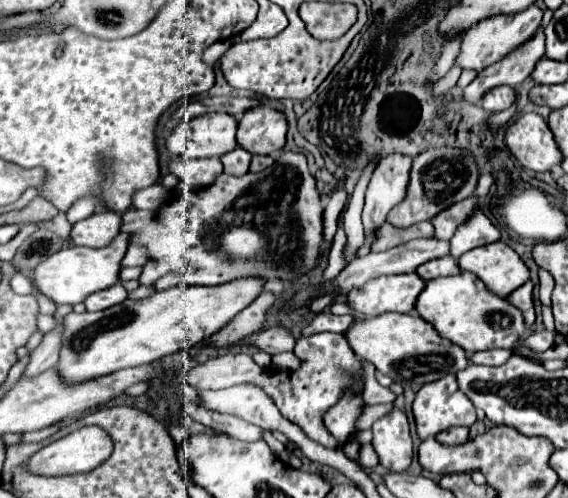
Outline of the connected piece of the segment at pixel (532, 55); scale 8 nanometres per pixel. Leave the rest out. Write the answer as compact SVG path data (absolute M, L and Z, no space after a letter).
M543 26L535 32L527 44L521 44L515 48L515 52L509 52L499 64L487 66L483 72L477 74L477 78L465 88L465 100L467 102L479 102L483 94L495 86L507 84L511 88L521 86L521 82L531 74L535 62L545 54L545 34Z

